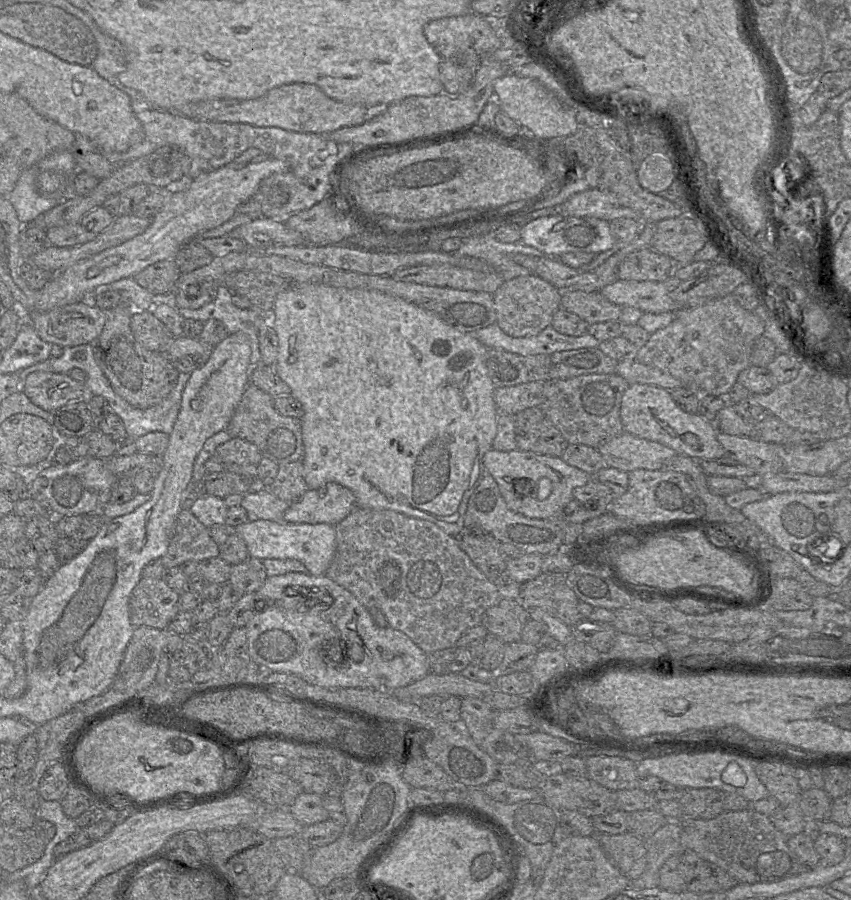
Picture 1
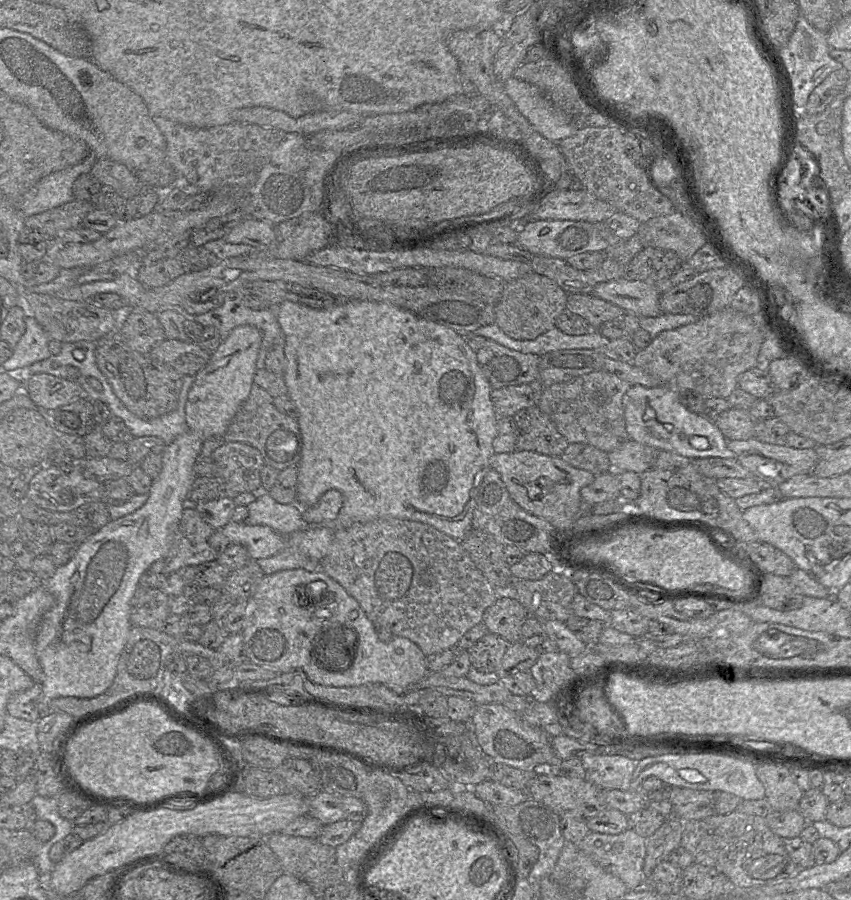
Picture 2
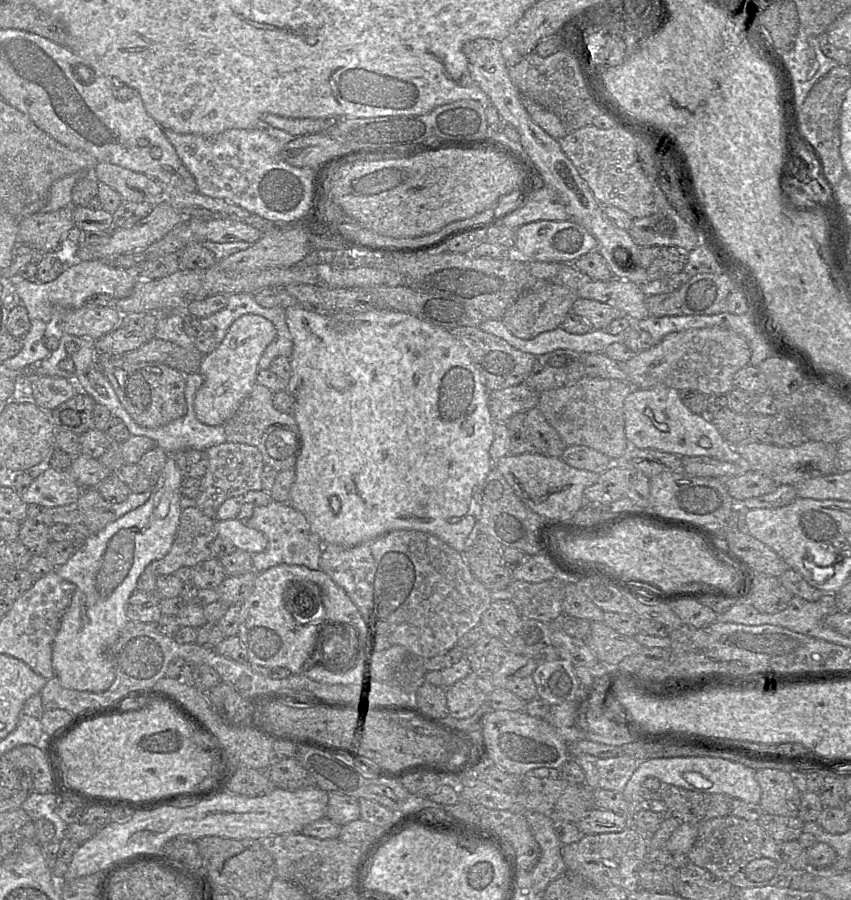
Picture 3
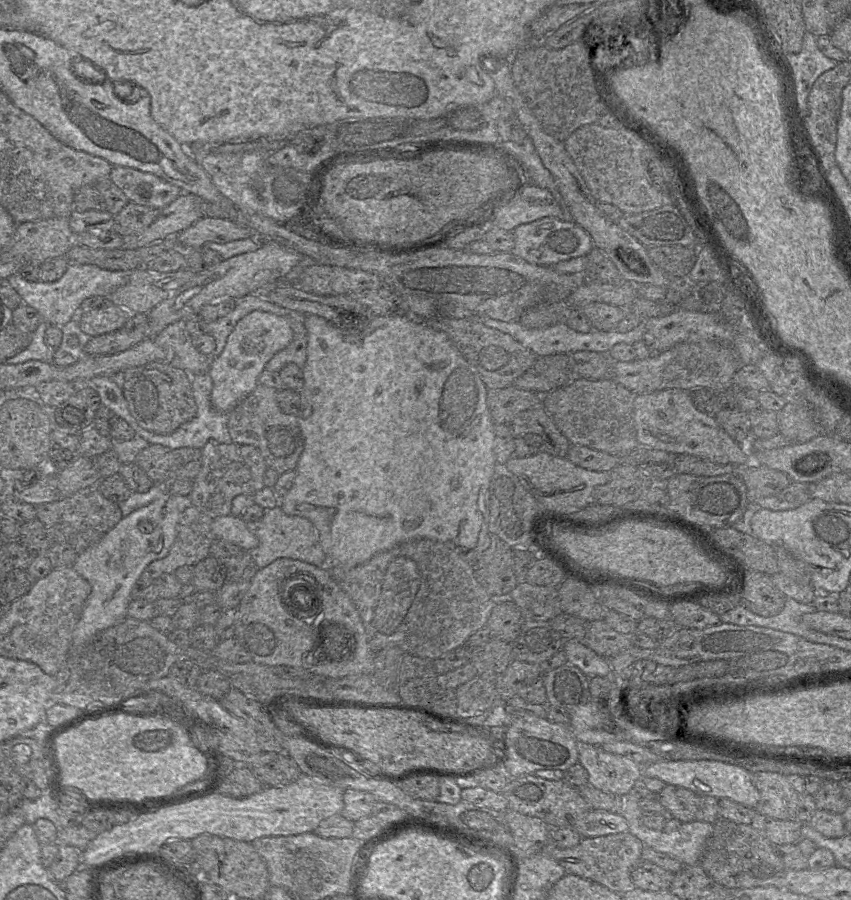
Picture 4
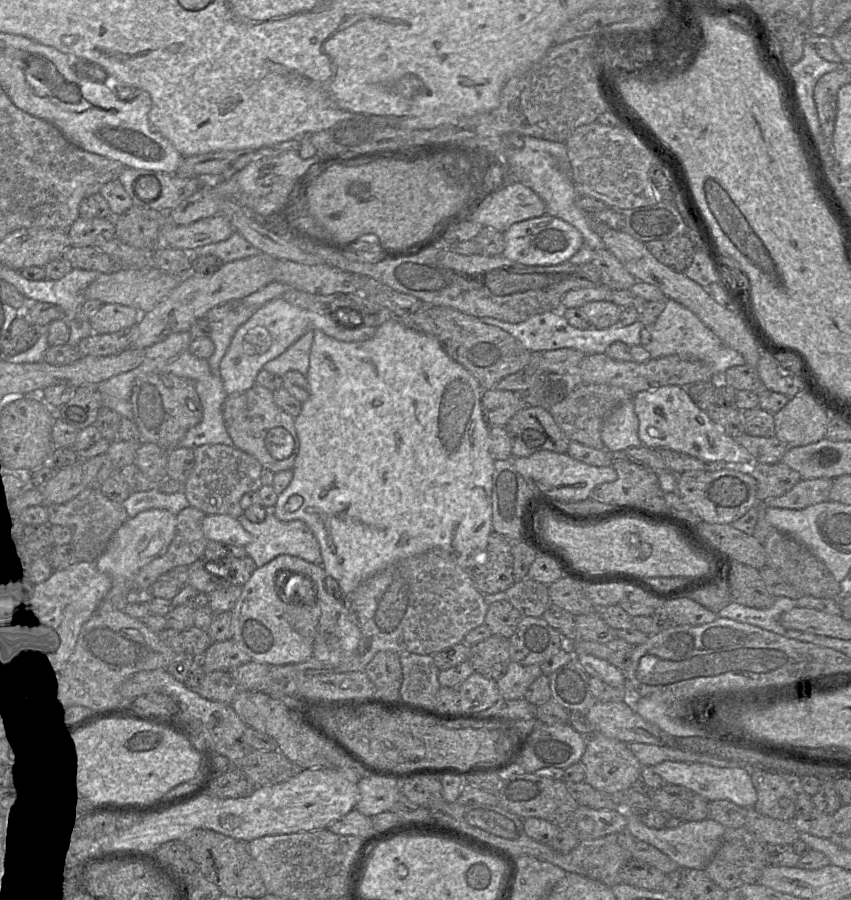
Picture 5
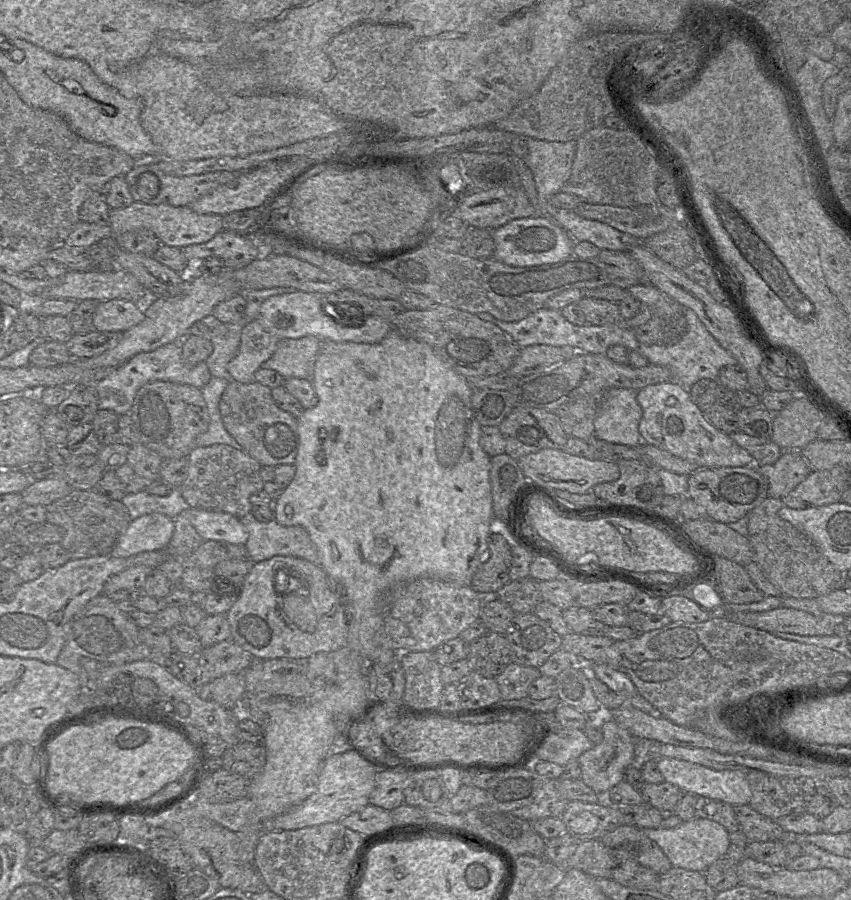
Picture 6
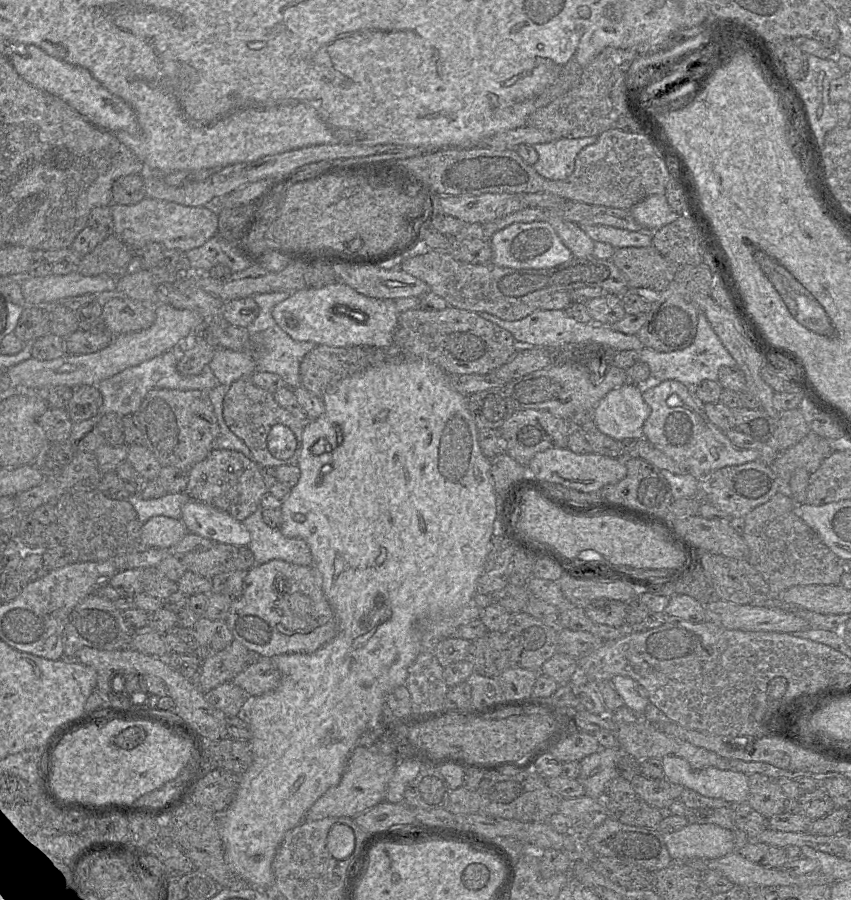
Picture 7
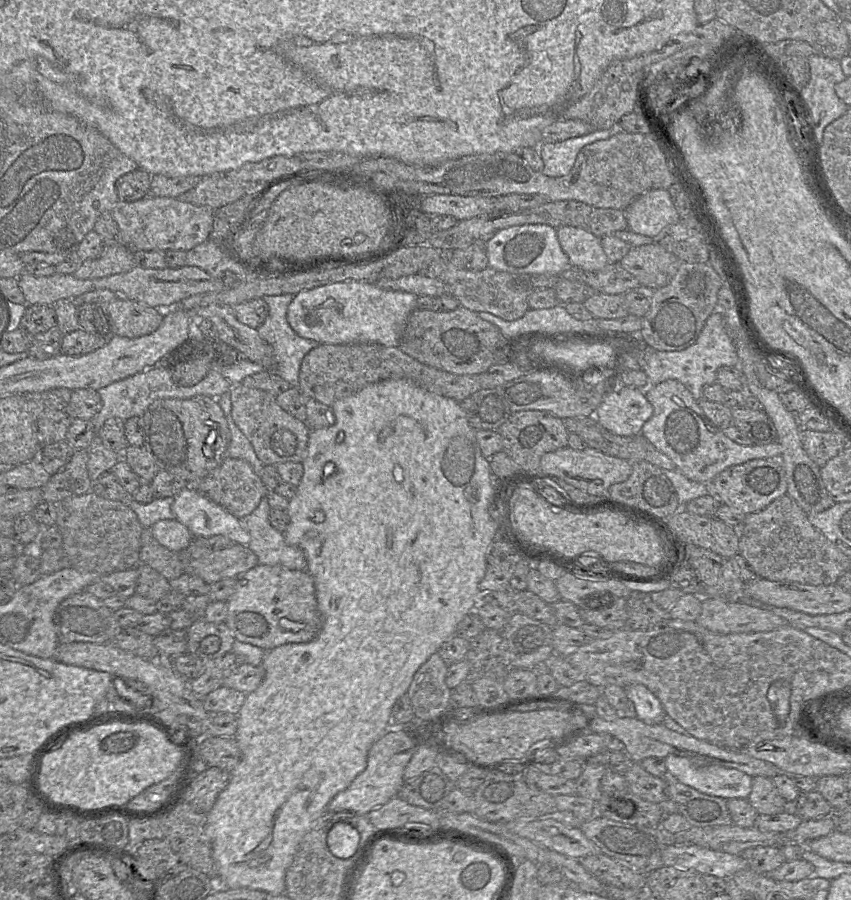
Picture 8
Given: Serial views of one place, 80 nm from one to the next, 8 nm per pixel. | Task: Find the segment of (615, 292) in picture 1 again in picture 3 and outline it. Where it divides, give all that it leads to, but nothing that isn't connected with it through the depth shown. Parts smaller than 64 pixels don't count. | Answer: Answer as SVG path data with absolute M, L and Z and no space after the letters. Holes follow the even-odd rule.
M592 280L578 290L577 296L606 303L637 320L650 316L642 286L628 280Z

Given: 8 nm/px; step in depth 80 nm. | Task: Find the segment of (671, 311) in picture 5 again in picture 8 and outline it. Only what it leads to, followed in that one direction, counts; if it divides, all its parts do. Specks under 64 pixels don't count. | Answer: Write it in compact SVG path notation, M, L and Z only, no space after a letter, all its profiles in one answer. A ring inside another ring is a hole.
M718 307L706 323L694 344L680 351L659 351L648 348L644 353L645 373L649 386L666 380L678 380L696 400L703 398L703 389L716 382L717 370L722 366L739 366L739 358L732 340L726 332L724 313Z

